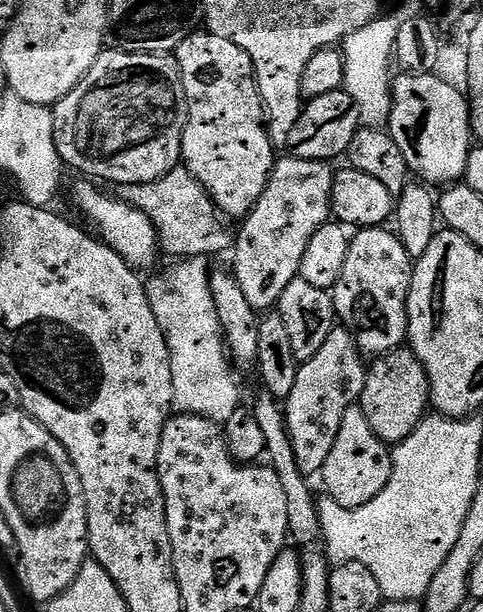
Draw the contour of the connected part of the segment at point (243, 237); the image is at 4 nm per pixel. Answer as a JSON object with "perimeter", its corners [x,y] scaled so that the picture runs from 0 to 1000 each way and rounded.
{"perimeter":[[[590,253],[584,263],[580,258],[567,268],[545,319],[536,319],[513,355],[497,363],[499,376],[487,381],[487,392],[478,400],[478,415],[482,413],[478,444],[489,453],[495,469],[503,469],[503,482],[511,482],[511,495],[520,495],[524,505],[563,507],[586,482],[586,475],[594,475],[594,462],[602,462],[619,451],[627,410],[636,410],[644,384],[652,384],[652,377],[660,377],[660,371],[669,371],[683,359],[692,288],[692,271],[677,263],[638,263]]]}

